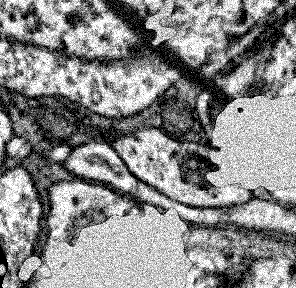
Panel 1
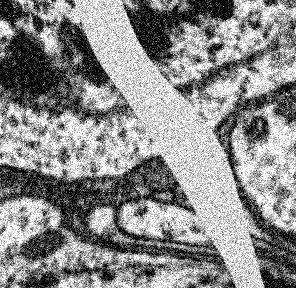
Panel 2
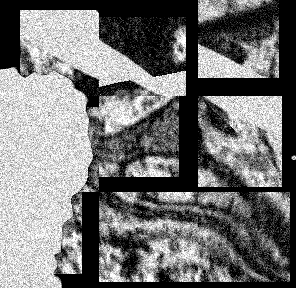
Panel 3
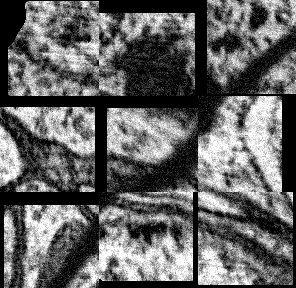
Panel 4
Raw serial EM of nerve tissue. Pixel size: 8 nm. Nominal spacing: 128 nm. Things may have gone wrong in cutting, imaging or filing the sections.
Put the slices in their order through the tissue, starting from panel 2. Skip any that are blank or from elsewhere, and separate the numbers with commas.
2, 3, 4, 1

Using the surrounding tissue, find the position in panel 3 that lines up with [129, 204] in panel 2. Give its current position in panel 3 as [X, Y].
[140, 162]

